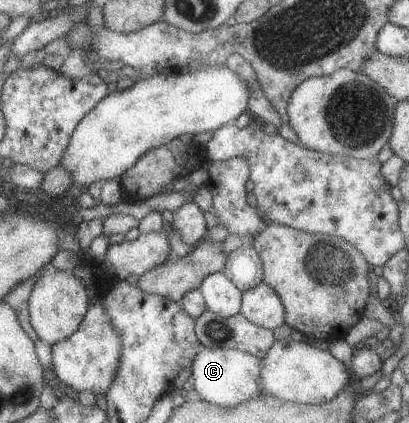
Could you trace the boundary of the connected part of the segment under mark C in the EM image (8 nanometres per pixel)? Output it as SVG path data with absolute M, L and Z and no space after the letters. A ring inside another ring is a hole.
M232 348L204 349L191 359L193 389L200 399L220 407L234 407L261 393L261 359Z

